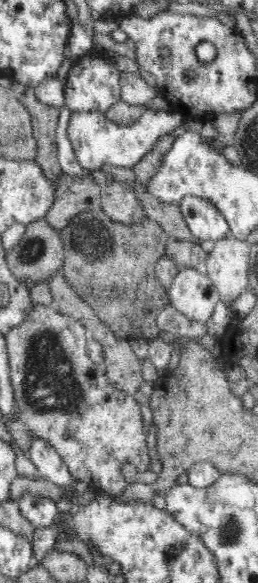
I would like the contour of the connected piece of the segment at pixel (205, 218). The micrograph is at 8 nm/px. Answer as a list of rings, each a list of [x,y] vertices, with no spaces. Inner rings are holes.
[[[186,195],[180,199],[180,206],[187,227],[196,239],[216,242],[231,235],[224,214],[210,199]]]

